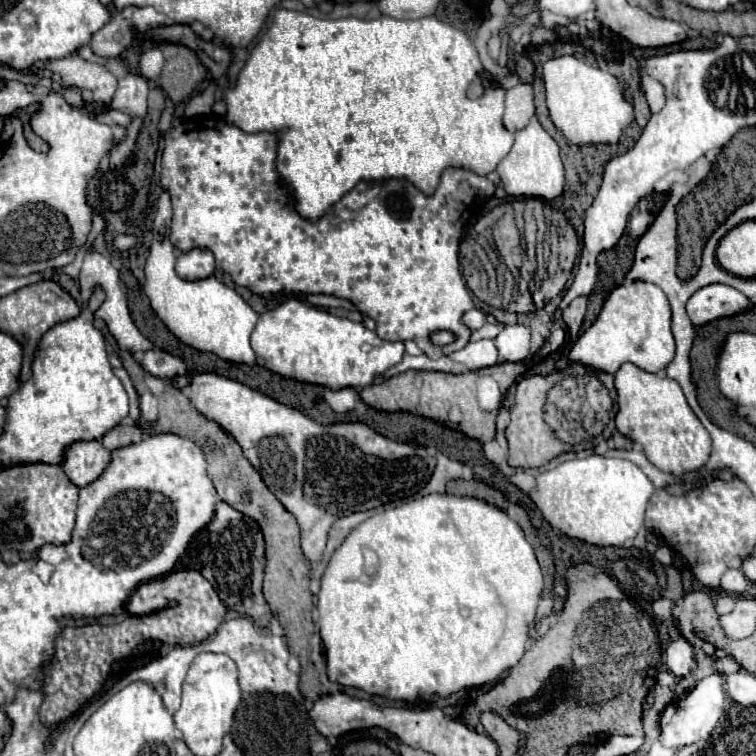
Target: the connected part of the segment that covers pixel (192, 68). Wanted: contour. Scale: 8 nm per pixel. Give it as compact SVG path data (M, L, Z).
M160 42L158 48L164 54L164 68L158 82L168 98L178 104L190 98L194 88L204 80L206 68L198 60L196 52L188 46Z

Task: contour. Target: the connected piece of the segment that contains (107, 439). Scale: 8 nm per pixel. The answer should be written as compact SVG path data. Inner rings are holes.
M116 426L112 428L104 438L102 438L102 444L108 448L108 450L116 450L116 448L122 448L122 446L128 446L128 444L136 444L142 440L142 430L138 426Z

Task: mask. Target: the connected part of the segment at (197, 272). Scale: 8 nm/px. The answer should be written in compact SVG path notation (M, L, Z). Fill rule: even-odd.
M192 248L190 252L180 254L180 258L176 260L176 272L184 280L200 280L212 276L214 256L206 248Z

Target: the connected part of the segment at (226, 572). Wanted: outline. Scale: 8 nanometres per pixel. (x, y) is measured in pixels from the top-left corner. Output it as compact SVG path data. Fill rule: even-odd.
M226 502L216 504L216 512L212 522L208 524L210 546L214 554L214 562L210 562L204 570L208 580L212 582L216 594L228 610L236 610L238 614L250 616L260 626L268 626L272 620L272 612L262 596L262 578L264 578L264 538L260 526L252 520L228 506Z

